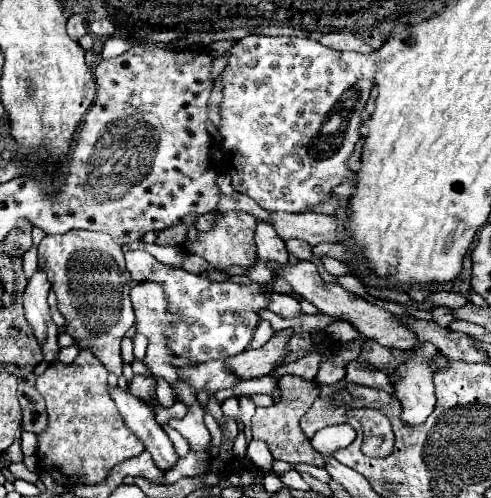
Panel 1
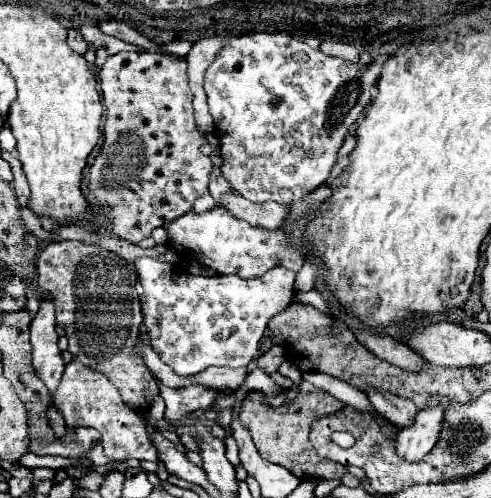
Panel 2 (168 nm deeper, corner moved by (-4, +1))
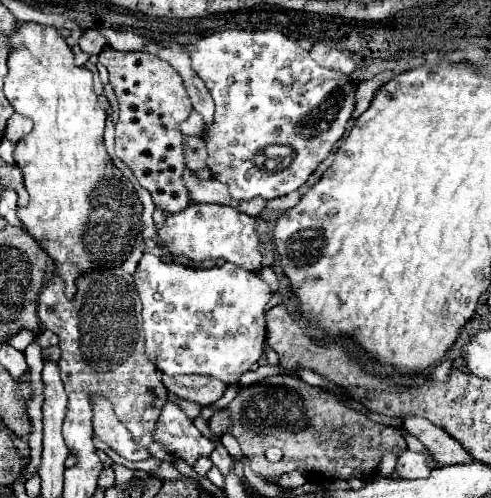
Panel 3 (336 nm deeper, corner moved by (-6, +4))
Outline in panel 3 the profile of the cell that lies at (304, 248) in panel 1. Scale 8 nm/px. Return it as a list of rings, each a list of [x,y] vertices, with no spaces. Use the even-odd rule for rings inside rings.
[[[190,203],[180,213],[166,215],[162,225],[156,225],[156,233],[164,247],[172,255],[184,255],[194,261],[204,259],[224,259],[246,271],[262,269],[262,253],[258,249],[256,237],[256,219],[244,215],[242,211],[234,211],[234,207],[226,205],[208,205],[208,203]]]

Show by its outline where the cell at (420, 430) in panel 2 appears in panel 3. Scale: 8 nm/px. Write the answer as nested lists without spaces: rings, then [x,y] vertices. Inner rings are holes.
[[[406,449],[400,453],[394,471],[400,479],[426,479],[426,475],[430,475],[428,457]]]

